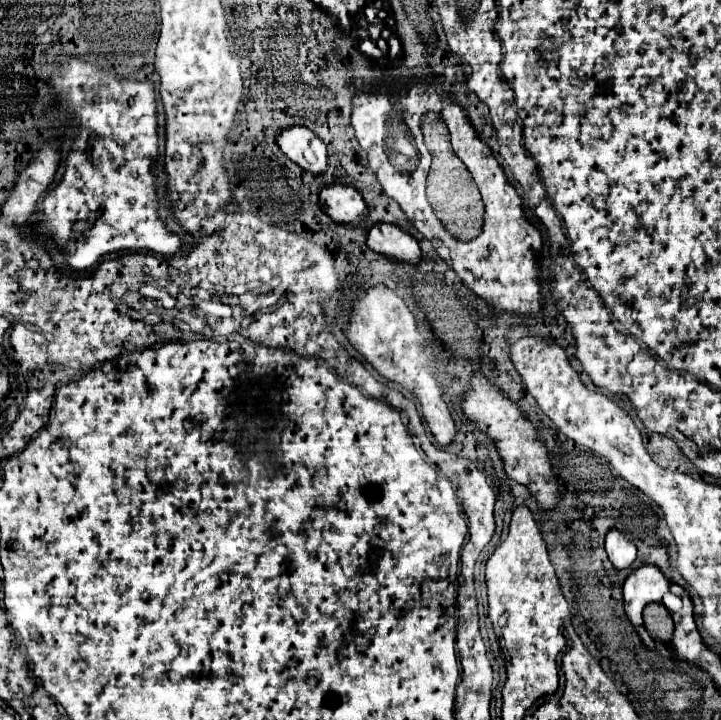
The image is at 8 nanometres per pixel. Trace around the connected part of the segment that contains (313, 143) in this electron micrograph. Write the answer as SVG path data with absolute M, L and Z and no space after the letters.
M292 127L278 135L282 153L312 175L322 175L328 169L326 145L306 127Z

